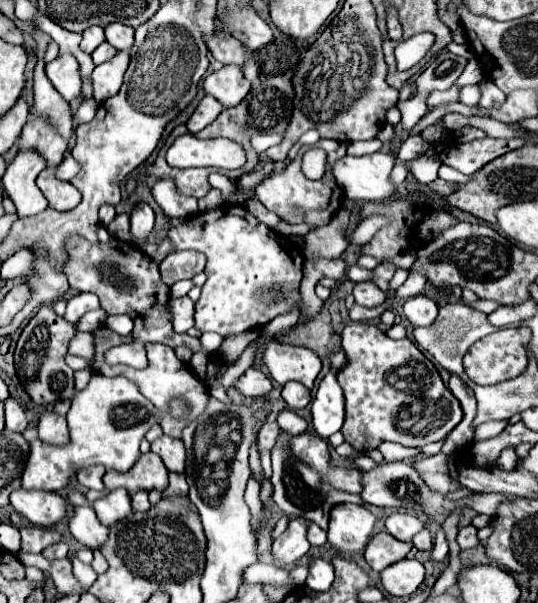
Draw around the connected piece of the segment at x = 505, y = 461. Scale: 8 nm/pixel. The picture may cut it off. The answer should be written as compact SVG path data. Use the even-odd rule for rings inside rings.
M505 448L497 460L497 466L503 470L515 470L519 464L519 456L515 454L515 448Z

